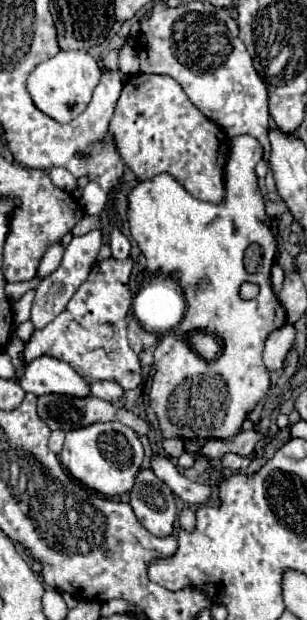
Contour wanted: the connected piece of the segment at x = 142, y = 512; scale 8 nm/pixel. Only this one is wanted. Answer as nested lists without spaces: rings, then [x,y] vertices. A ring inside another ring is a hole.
[[[140,470],[130,492],[130,506],[146,530],[158,538],[170,536],[176,522],[172,490],[152,470]]]

